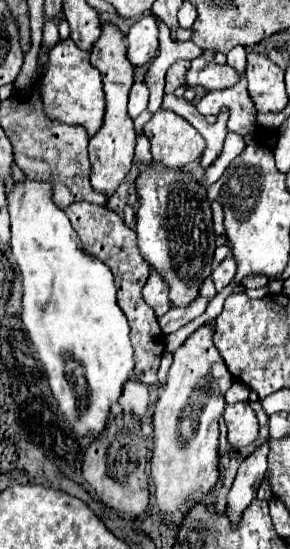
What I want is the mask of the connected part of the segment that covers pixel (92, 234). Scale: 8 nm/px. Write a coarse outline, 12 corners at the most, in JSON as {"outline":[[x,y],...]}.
{"outline":[[108,207],[66,215],[86,253],[114,275],[130,323],[134,379],[154,385],[164,333],[142,299],[150,265]]}

